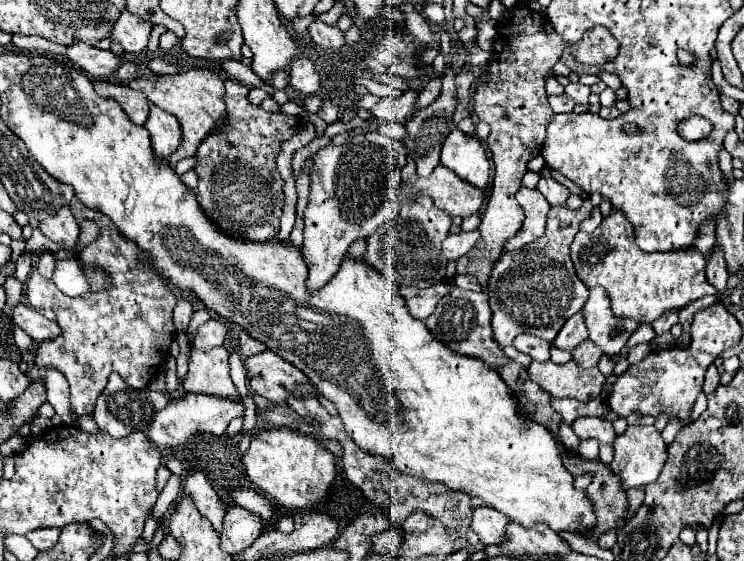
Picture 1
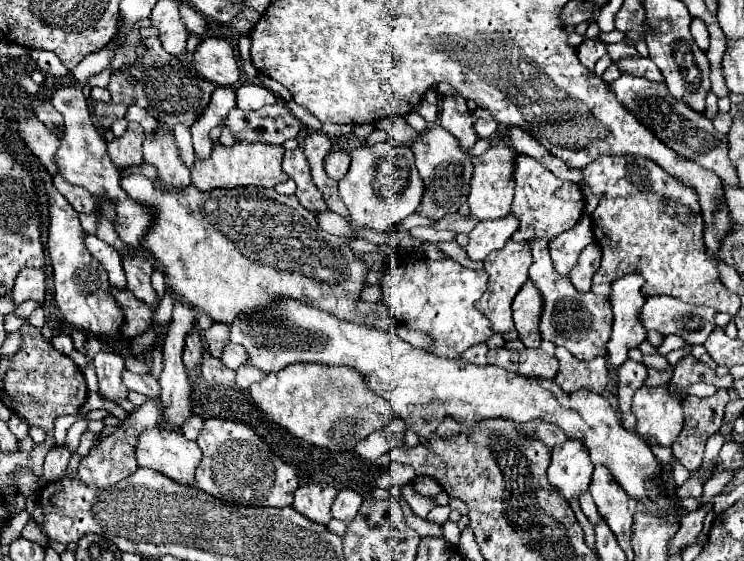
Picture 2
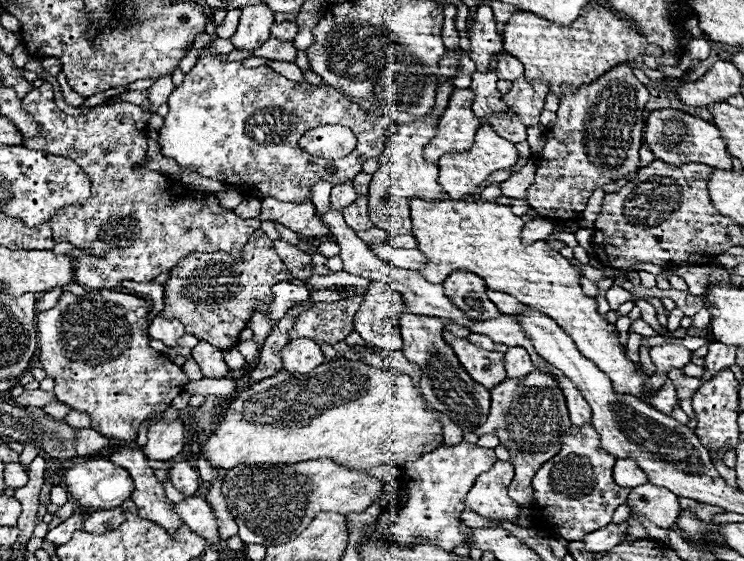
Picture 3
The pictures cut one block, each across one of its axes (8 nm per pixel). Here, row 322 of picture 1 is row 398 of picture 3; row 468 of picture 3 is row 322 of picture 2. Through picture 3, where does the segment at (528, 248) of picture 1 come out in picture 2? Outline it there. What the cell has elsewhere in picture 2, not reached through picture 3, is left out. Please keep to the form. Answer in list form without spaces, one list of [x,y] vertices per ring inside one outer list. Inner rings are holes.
[[[526,282],[520,290],[520,294],[512,302],[514,312],[514,324],[518,338],[526,348],[538,348],[542,338],[538,334],[538,318],[542,316],[542,298],[530,282]]]

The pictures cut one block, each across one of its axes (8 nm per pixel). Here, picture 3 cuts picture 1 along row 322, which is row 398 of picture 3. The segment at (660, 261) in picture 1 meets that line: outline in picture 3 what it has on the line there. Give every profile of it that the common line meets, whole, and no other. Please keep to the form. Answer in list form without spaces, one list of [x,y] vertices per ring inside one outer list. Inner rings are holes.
[[[442,194],[434,202],[412,198],[410,218],[418,250],[430,256],[430,266],[422,270],[430,282],[444,282],[454,270],[470,270],[482,276],[490,290],[506,292],[528,308],[550,316],[574,340],[576,348],[610,376],[616,392],[634,394],[646,402],[652,400],[652,394],[642,394],[648,376],[640,366],[636,368],[628,360],[626,352],[618,344],[618,334],[612,334],[614,326],[598,314],[596,300],[582,292],[580,274],[570,266],[568,258],[546,242],[524,244],[520,236],[524,222],[520,216],[512,214],[508,206],[482,200],[478,196],[452,200]]]

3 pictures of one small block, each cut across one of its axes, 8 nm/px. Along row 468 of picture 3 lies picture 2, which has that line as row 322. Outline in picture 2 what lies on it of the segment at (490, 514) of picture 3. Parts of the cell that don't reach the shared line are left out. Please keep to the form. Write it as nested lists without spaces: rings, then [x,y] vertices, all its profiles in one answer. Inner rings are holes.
[[[506,242],[502,250],[496,250],[494,254],[486,256],[484,260],[484,270],[490,274],[488,280],[488,290],[486,294],[476,302],[476,308],[490,320],[490,328],[498,334],[508,334],[514,330],[512,322],[512,300],[518,294],[518,290],[524,286],[528,278],[528,268],[530,268],[530,246],[526,242]]]

